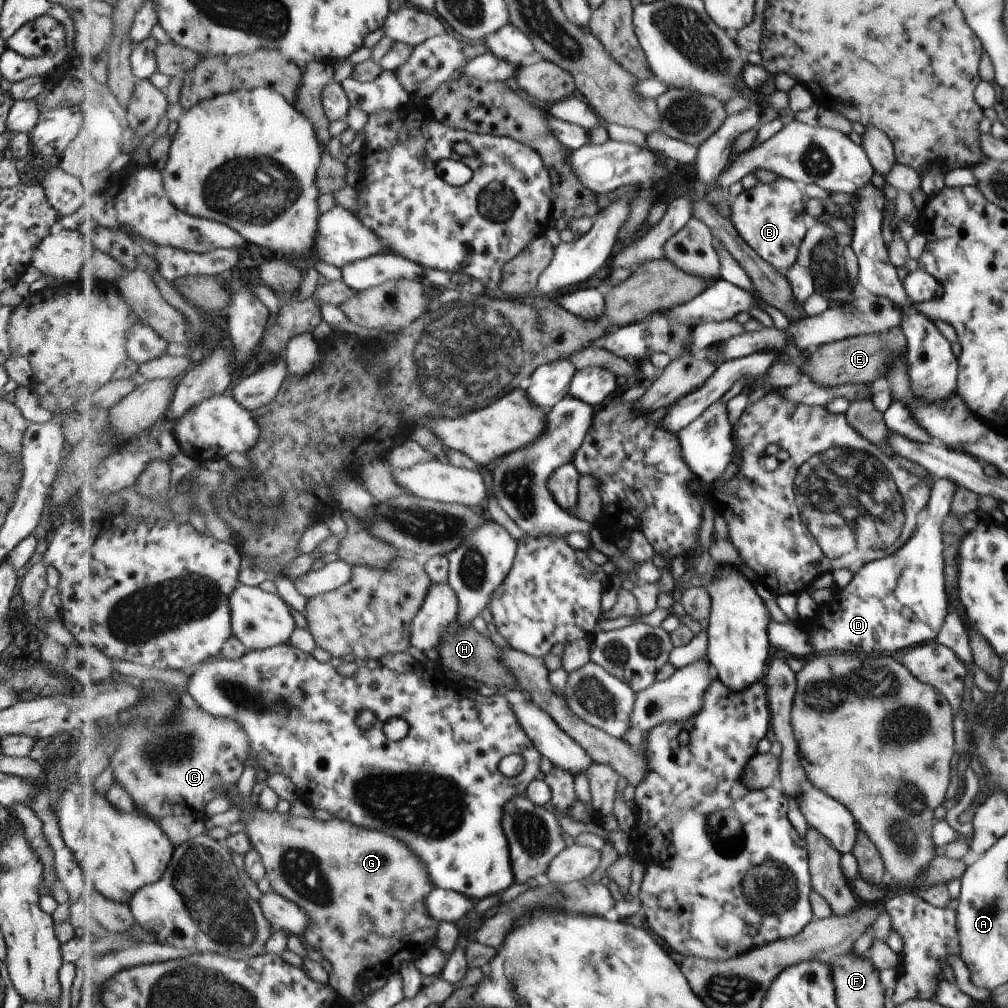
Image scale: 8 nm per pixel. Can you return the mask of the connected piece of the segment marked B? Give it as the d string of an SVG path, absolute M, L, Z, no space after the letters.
M777 177L771 183L759 183L740 192L732 200L730 219L747 244L775 270L785 274L795 262L799 244L805 234L802 221L805 195L792 180Z

